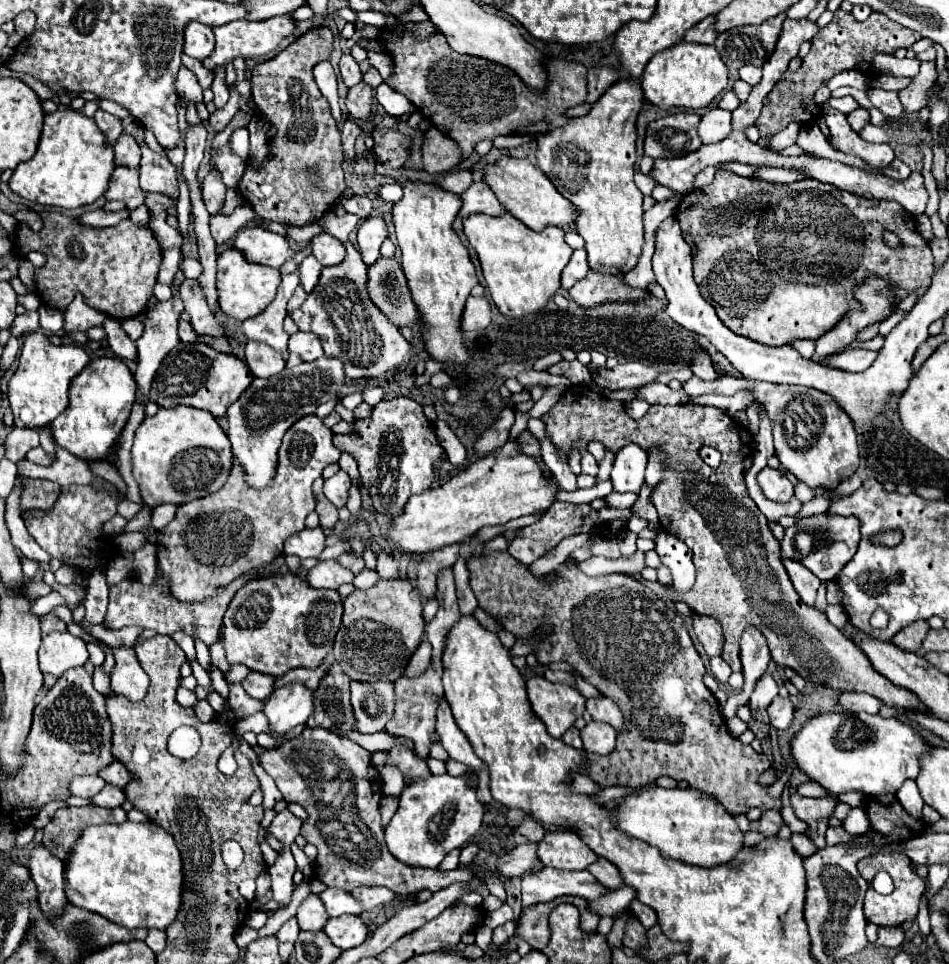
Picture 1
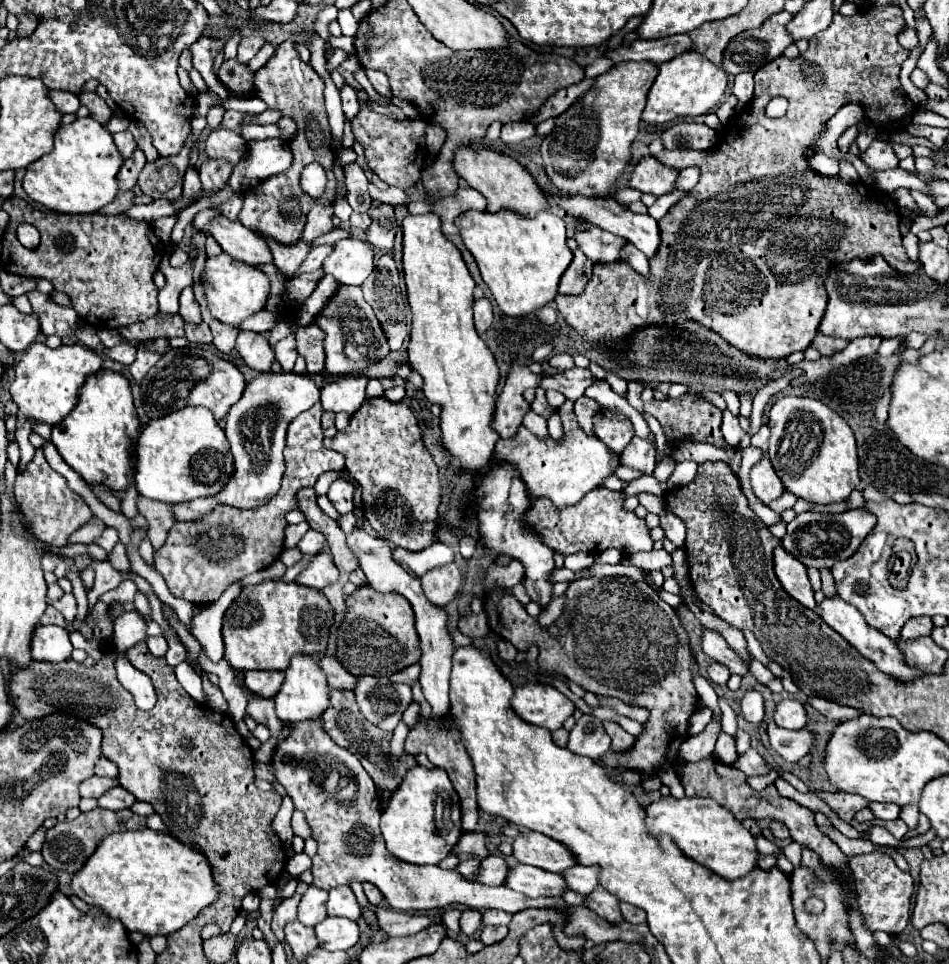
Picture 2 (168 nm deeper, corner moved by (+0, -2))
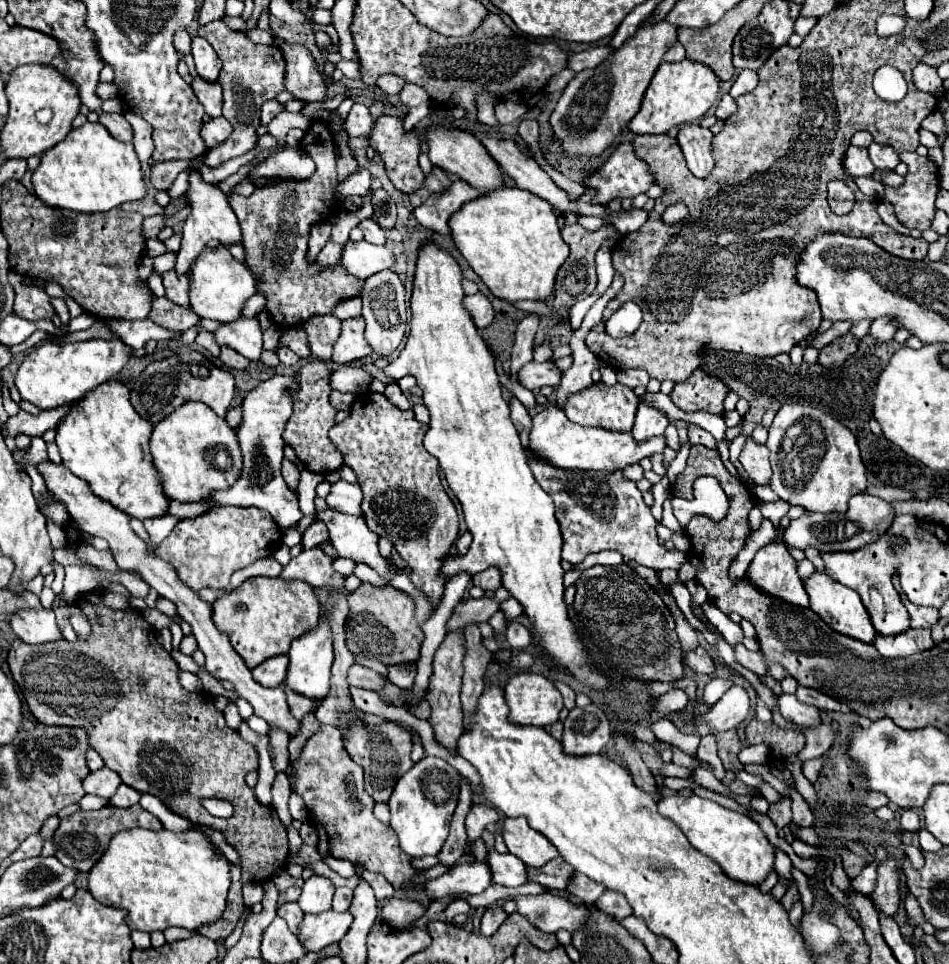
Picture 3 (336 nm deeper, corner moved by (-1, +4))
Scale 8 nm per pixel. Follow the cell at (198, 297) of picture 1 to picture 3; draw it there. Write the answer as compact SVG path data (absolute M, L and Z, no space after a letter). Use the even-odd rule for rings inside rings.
M175 270L163 274L163 286L167 290L167 298L183 308L191 308L189 304L189 278L177 276Z

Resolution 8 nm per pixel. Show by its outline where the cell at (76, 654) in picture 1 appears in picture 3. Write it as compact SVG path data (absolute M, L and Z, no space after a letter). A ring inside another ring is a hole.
M17 610L9 624L25 644L45 644L63 640L53 610Z

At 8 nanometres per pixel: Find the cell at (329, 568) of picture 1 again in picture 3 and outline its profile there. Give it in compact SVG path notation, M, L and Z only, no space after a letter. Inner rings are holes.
M317 546L311 550L303 550L297 558L291 558L281 576L283 580L303 580L313 588L341 586L345 582L345 576L333 570L331 556L327 556Z

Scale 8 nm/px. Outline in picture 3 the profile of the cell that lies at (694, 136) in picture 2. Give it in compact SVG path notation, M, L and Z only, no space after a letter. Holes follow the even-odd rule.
M683 124L677 134L677 142L685 154L689 170L697 178L709 176L713 168L713 158L709 154L709 146L713 140L713 132L699 124Z

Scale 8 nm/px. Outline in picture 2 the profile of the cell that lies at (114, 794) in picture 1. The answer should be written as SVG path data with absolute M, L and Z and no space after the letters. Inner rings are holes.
M116 786L98 800L98 806L106 810L124 810L124 808L130 808L134 802L136 798L128 790L124 790L122 786Z

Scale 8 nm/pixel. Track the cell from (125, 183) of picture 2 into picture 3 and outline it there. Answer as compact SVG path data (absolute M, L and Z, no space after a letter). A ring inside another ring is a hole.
M125 112L125 118L127 122L133 126L133 146L135 146L135 152L137 152L137 158L139 162L147 162L153 154L153 140L151 140L151 126L139 118L137 114L131 114L131 112Z

